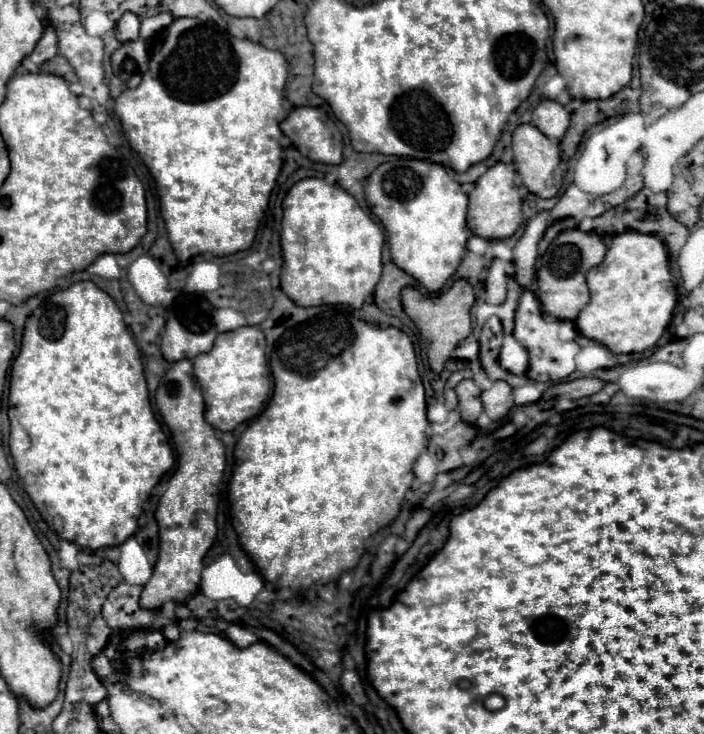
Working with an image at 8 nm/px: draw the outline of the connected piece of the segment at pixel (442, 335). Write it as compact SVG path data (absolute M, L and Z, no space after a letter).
M457 280L447 292L433 298L423 296L419 290L407 286L401 290L401 302L403 302L405 314L417 324L421 336L427 340L429 366L435 374L439 374L445 362L451 358L451 352L457 348L457 344L471 334L471 306L475 302L471 284L467 280Z

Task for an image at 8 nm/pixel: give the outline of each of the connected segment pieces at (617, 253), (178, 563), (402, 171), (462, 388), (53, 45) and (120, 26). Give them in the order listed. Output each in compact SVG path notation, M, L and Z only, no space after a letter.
M639 232L613 236L605 260L587 274L587 286L591 302L577 316L575 326L583 336L605 344L613 354L639 354L653 348L669 326L677 304L663 242Z
M191 360L175 362L173 368L163 376L155 394L155 404L173 436L177 468L169 478L167 490L155 510L161 542L153 576L145 584L139 600L141 608L145 610L159 610L167 600L185 604L199 590L205 556L217 540L217 494L225 470L225 448L215 436L215 430L203 418L205 404L193 374Z
M397 158L375 168L367 178L365 196L371 212L381 220L389 236L391 260L413 276L427 292L437 292L457 272L471 230L467 228L467 194L441 164Z
M463 380L457 384L455 388L457 392L457 398L459 398L459 414L465 422L475 422L477 416L483 412L483 404L479 400L479 390L477 386L473 384L473 380Z
M45 28L41 40L37 42L35 50L29 54L31 62L35 62L37 66L49 62L51 58L55 58L57 54L57 36L55 36L55 30L53 28Z
M125 12L121 16L121 20L117 22L117 28L115 28L115 36L119 42L131 42L131 40L137 40L139 38L139 16L135 16L133 12Z

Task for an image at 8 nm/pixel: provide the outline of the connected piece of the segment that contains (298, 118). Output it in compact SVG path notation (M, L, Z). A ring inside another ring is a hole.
M293 108L281 122L283 134L307 158L319 164L341 164L343 142L333 120L315 108ZM311 154L311 156L309 156Z

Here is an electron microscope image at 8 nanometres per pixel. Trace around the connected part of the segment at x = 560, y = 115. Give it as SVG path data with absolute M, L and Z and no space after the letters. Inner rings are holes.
M543 100L533 110L533 126L537 126L547 138L561 138L569 128L569 112L555 100Z

